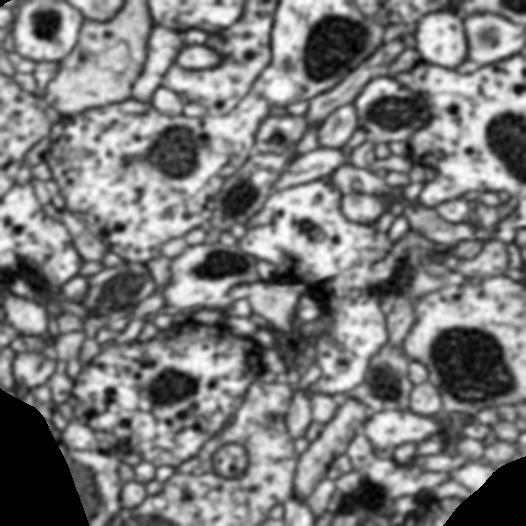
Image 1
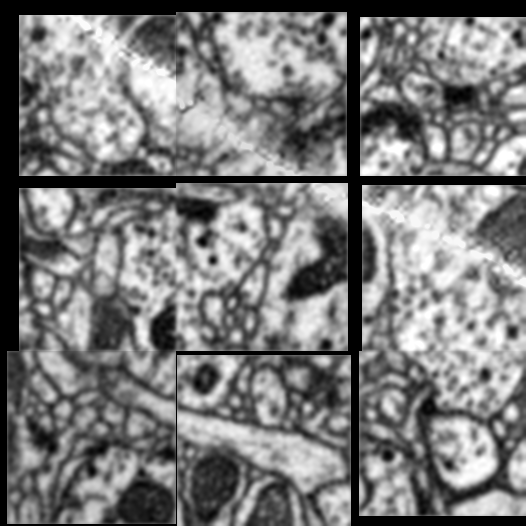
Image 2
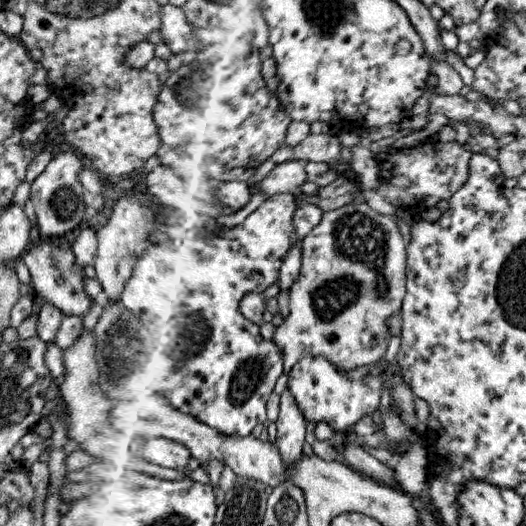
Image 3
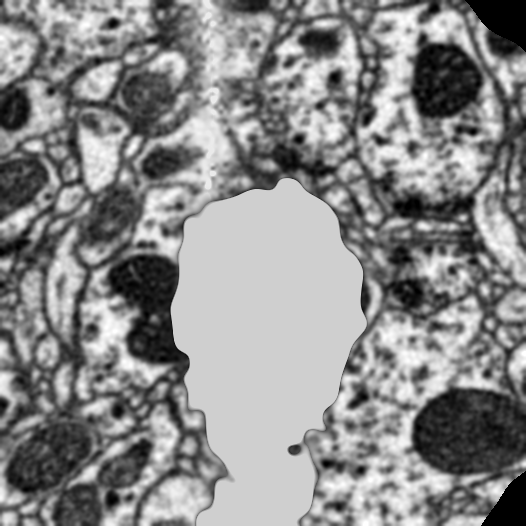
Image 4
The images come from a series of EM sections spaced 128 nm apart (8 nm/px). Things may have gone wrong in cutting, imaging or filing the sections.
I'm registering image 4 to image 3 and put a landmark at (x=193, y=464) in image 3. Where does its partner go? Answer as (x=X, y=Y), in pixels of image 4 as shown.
(x=57, y=368)

